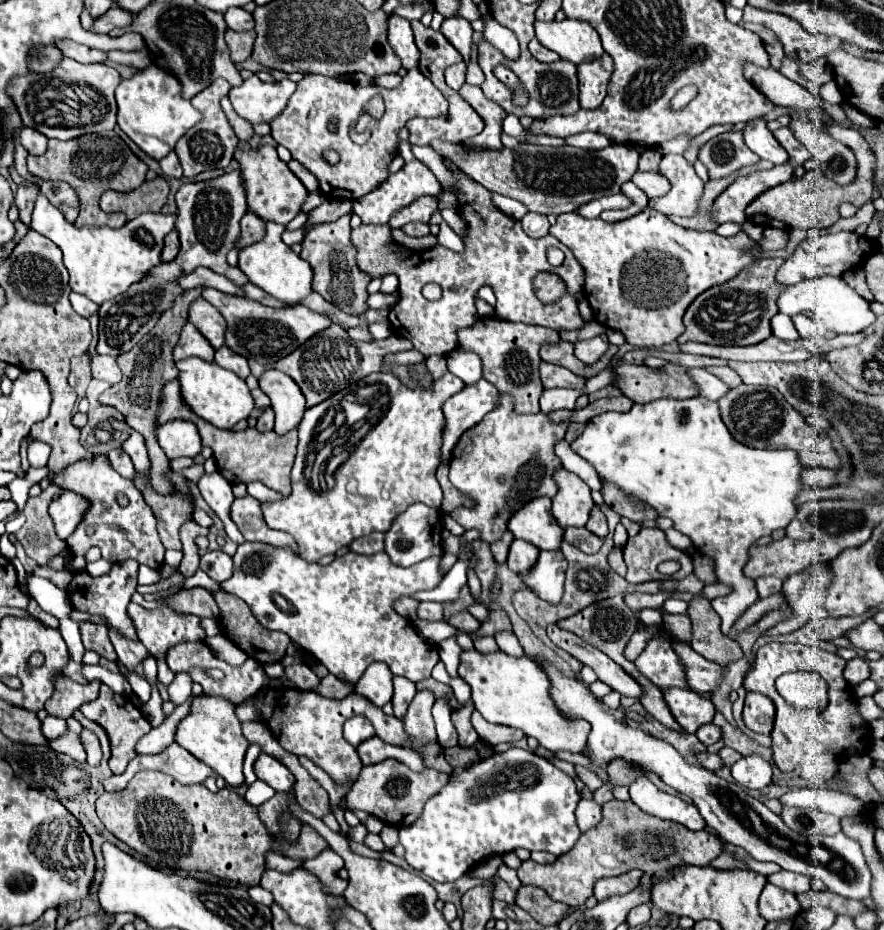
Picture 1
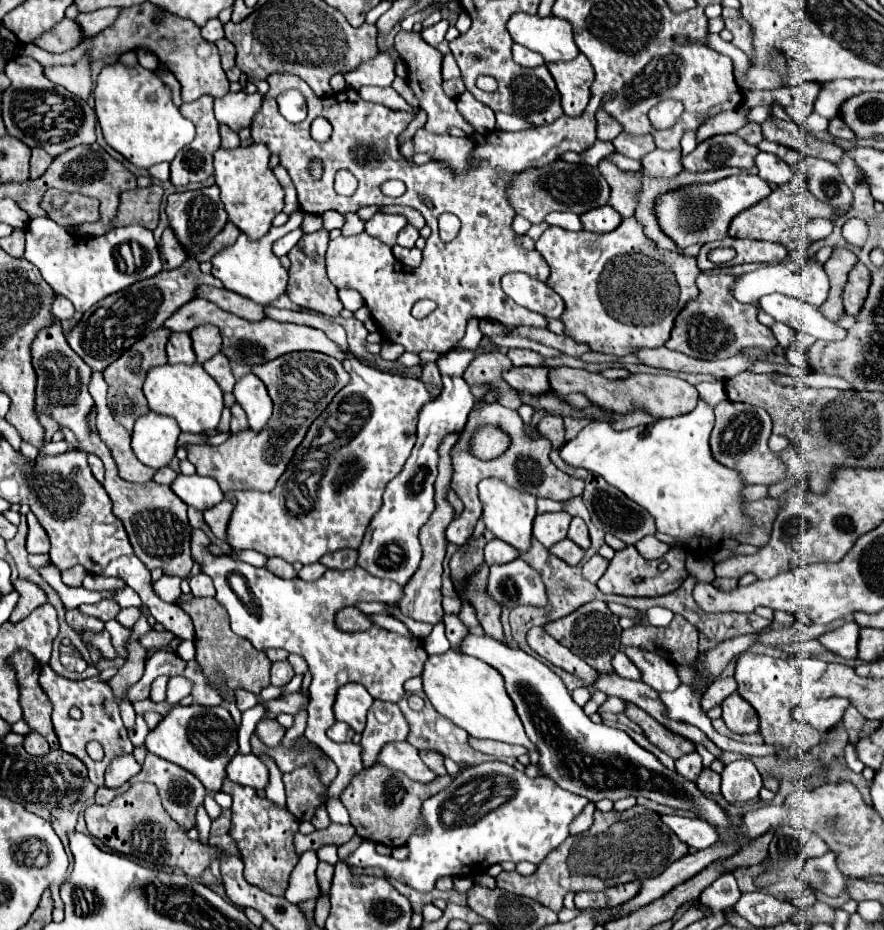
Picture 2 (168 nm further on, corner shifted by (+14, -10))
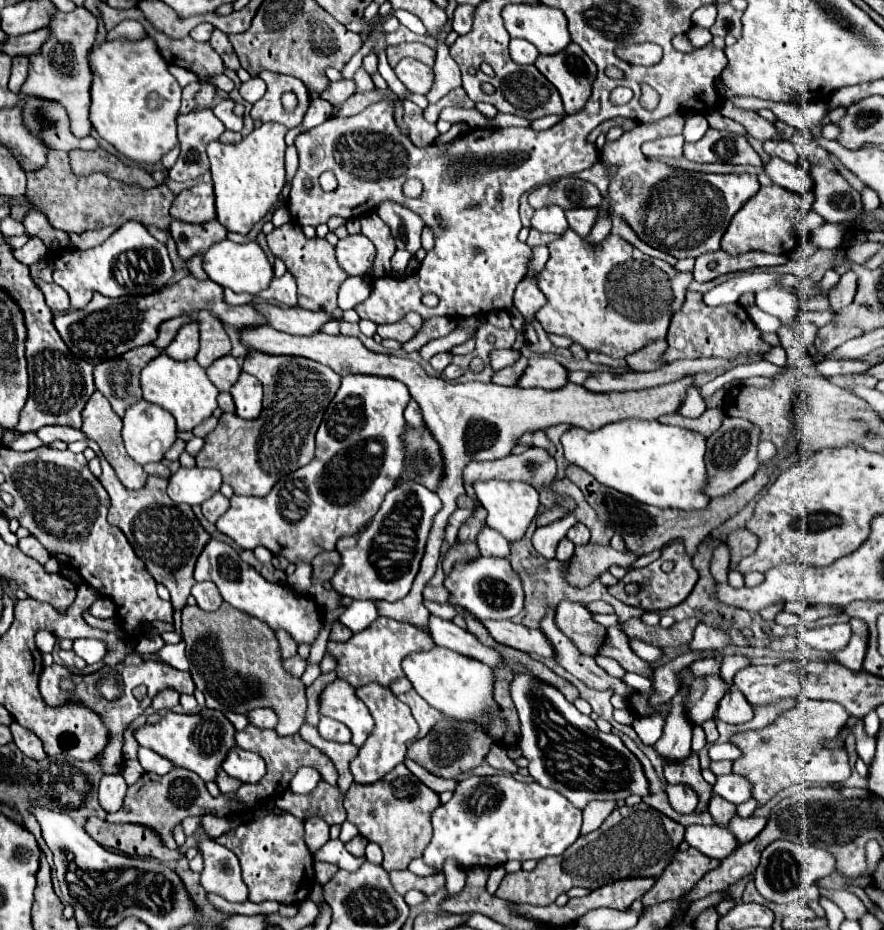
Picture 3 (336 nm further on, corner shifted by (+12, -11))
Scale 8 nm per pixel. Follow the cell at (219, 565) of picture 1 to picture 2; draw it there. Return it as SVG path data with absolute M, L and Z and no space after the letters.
M196 574L196 576L192 576L188 582L190 582L192 594L194 594L196 598L206 598L206 596L214 596L214 594L216 594L214 584L212 584L212 578L208 578L206 574Z

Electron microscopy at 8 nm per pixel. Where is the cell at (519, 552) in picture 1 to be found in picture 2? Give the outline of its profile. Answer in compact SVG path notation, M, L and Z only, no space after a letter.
M498 538L490 540L490 542L486 544L486 548L484 548L484 560L486 560L488 566L512 562L516 556L518 556L518 552L516 552L510 544L506 544L506 542L498 540Z

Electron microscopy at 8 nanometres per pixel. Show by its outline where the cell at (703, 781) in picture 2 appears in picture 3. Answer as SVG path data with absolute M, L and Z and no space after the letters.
M712 795L710 803L708 803L708 811L716 819L716 825L722 825L724 827L730 821L730 817L736 813L736 805L726 803L720 795Z

